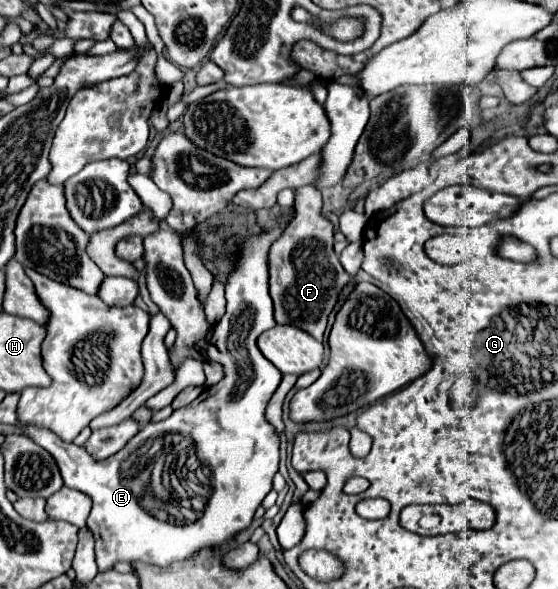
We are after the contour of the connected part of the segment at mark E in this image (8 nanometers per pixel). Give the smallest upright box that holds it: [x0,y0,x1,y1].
[25,209,295,571]

